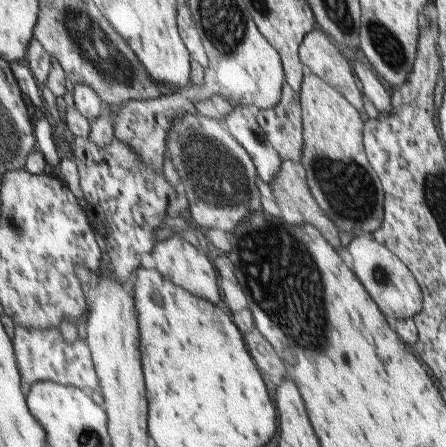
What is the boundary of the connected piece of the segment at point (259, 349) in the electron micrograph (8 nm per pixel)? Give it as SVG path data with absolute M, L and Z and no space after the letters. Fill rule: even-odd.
M256 328L248 333L242 333L242 337L246 341L247 351L253 359L257 370L262 375L266 375L270 383L274 385L286 378L286 371L280 358Z

